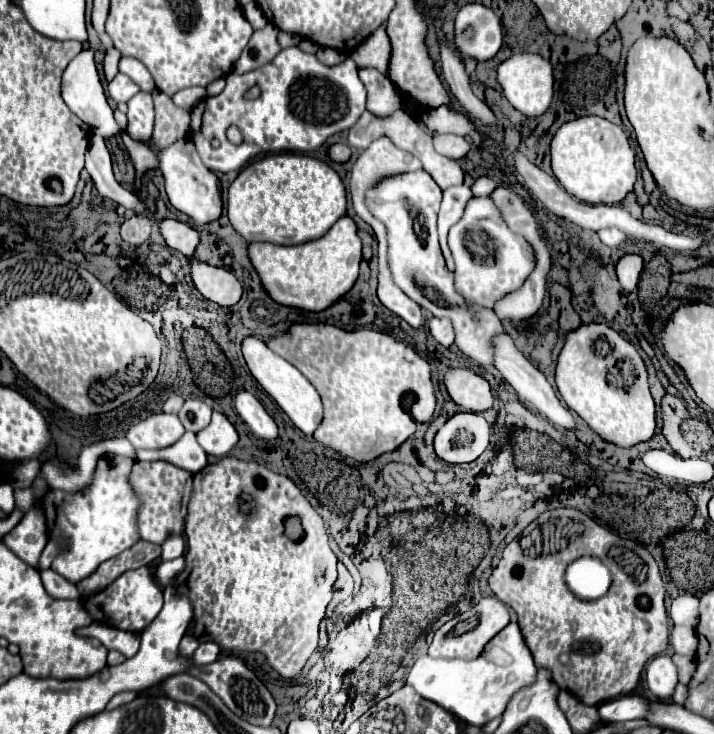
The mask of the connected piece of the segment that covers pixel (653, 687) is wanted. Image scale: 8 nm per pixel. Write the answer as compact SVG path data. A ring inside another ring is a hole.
M660 654L650 660L646 668L646 680L650 692L660 700L670 700L674 688L678 684L678 674L672 658L668 654Z

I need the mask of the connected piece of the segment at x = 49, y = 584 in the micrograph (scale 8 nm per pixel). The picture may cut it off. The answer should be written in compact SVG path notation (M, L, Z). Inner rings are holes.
M42 570L40 572L42 576L42 582L44 582L44 588L46 592L56 598L56 600L64 600L64 598L78 598L78 590L72 582L68 582L66 578L62 578L60 574L56 574L54 570Z

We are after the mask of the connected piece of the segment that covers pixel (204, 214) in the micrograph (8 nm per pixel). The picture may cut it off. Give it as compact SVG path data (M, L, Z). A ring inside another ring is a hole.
M184 138L164 148L160 152L160 170L166 180L166 194L170 204L176 210L188 214L198 226L208 224L210 214L222 214L222 196L220 196L218 176L200 162L200 156L190 140Z

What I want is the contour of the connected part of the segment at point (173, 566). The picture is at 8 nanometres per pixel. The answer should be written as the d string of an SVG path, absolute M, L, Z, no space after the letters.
M176 558L176 560L168 560L168 562L160 562L154 576L162 586L172 584L172 580L184 570L184 558Z

